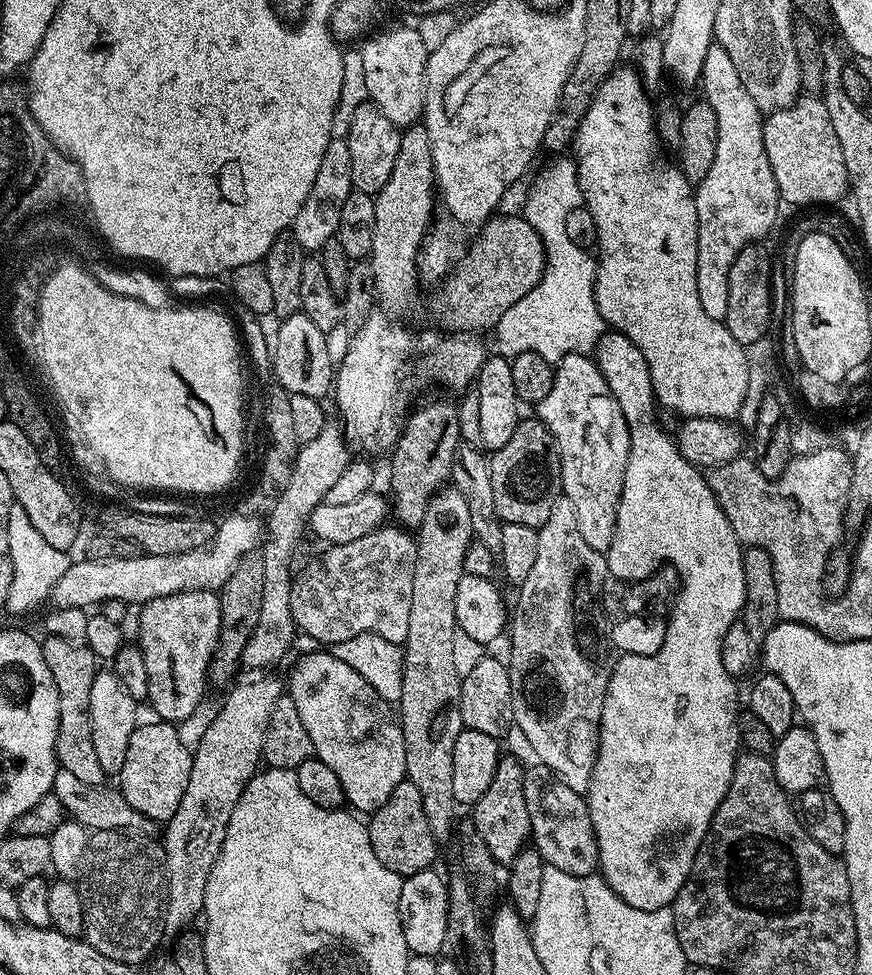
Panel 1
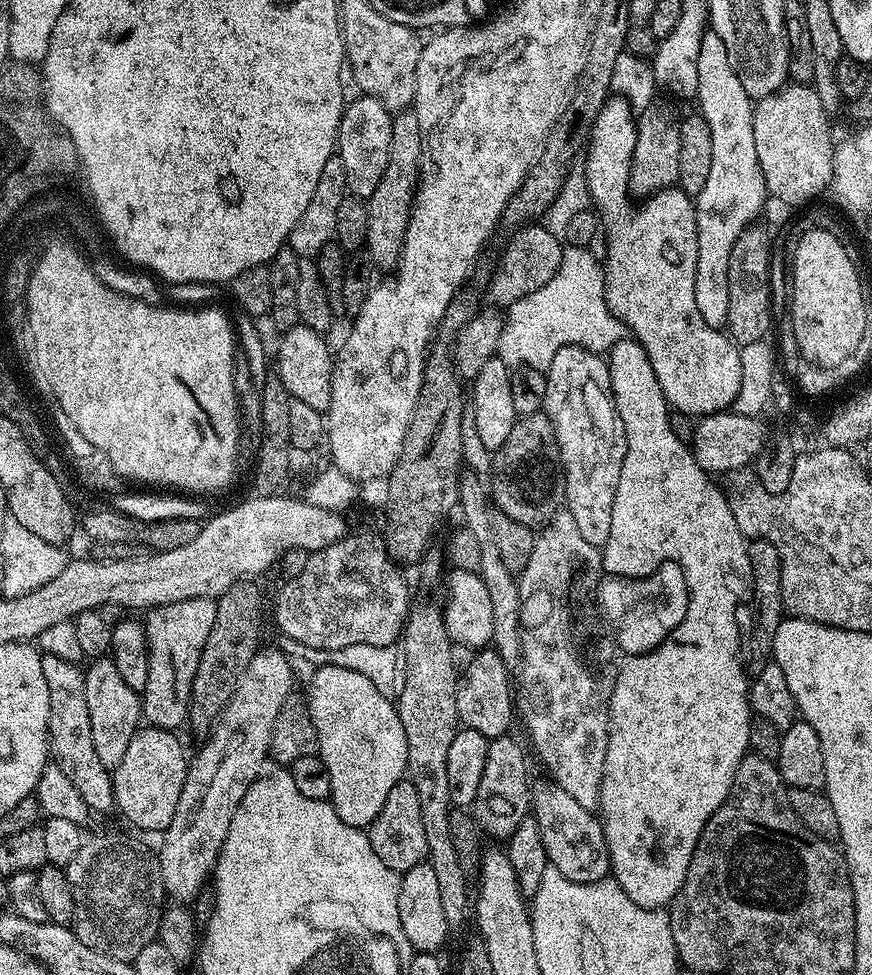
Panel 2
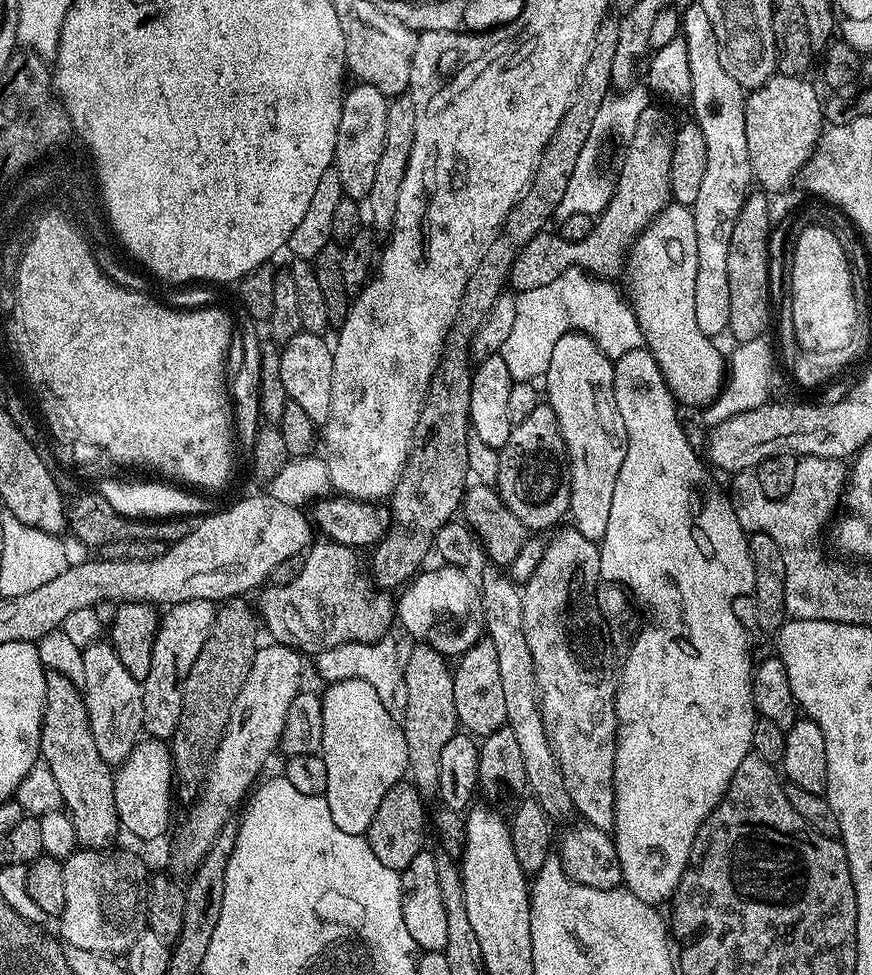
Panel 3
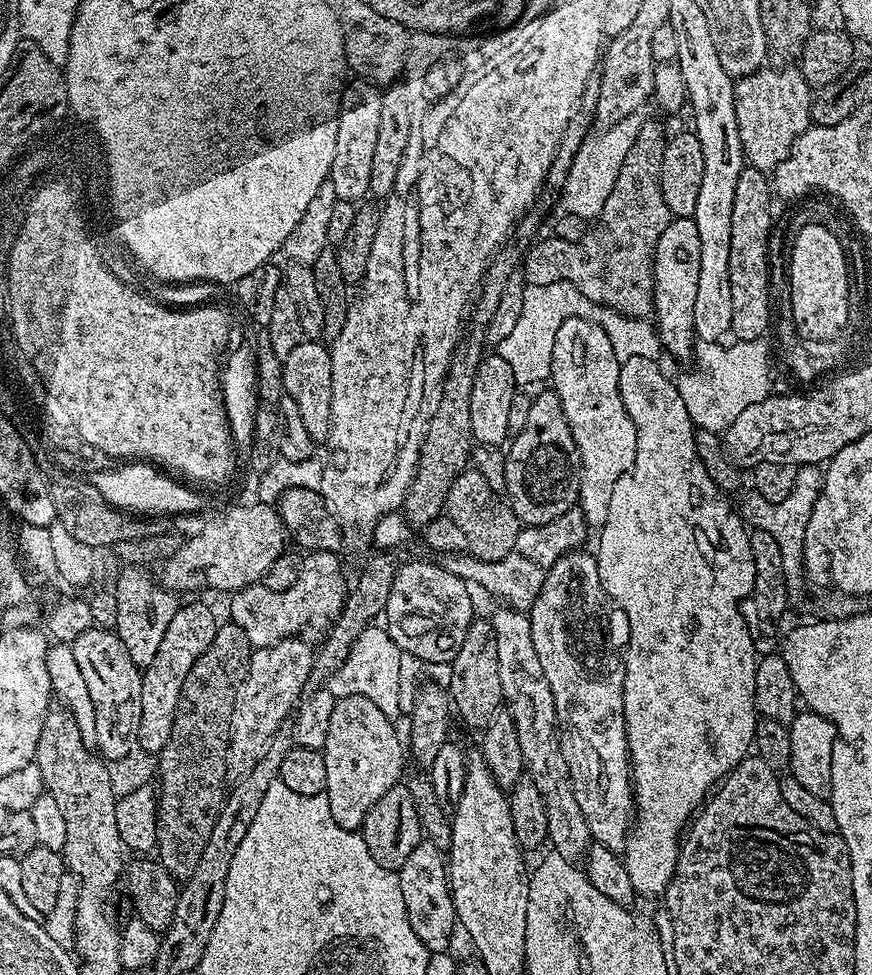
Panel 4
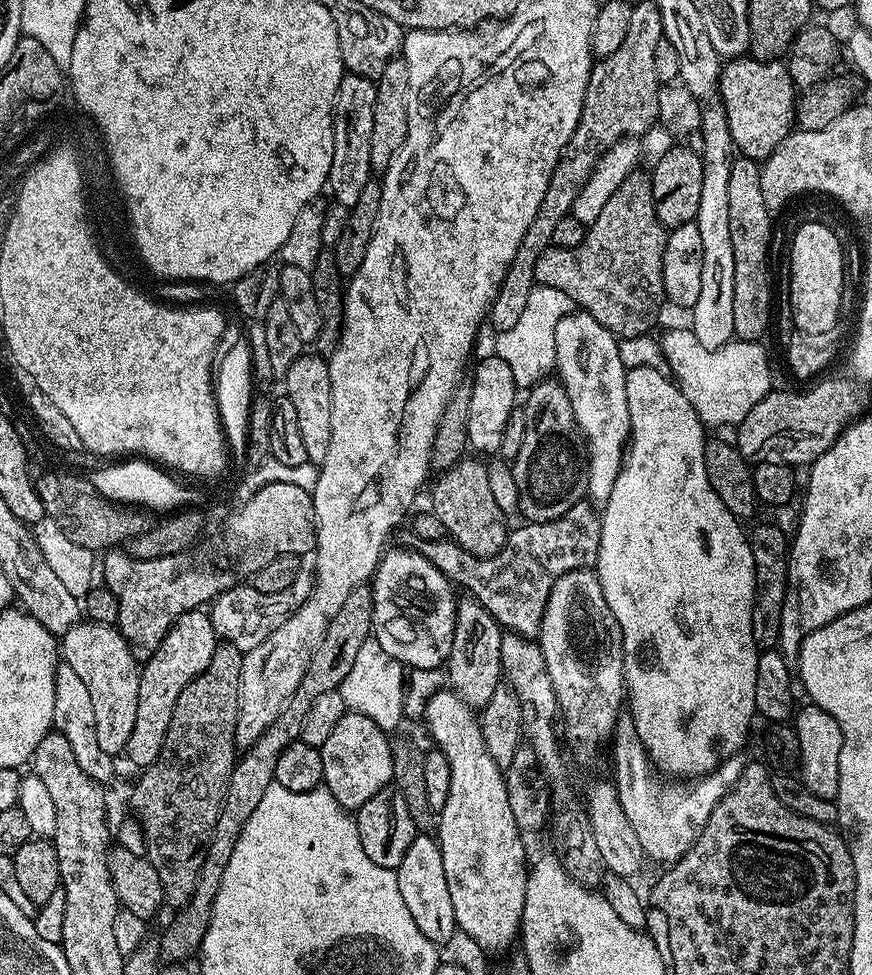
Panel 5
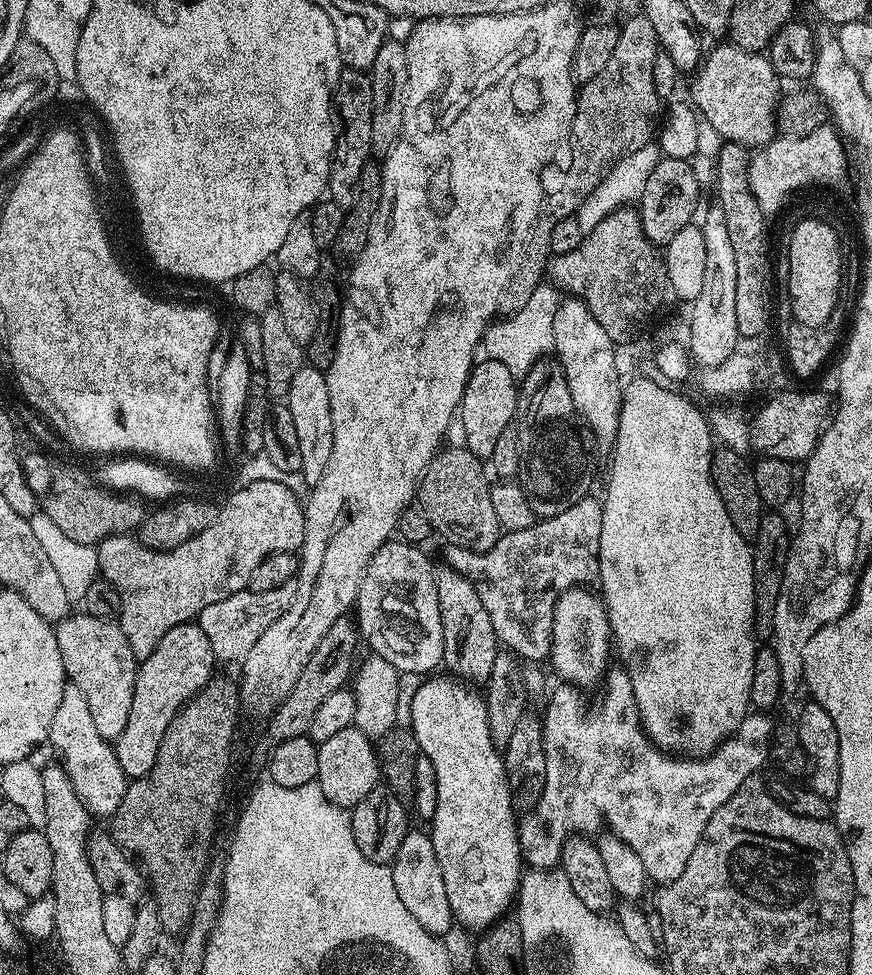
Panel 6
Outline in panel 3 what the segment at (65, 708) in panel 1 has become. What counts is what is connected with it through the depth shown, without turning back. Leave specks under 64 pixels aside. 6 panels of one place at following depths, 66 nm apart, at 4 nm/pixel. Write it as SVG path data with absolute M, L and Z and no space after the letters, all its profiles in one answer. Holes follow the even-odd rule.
M45 671L44 681L46 694L40 727L40 755L46 766L50 766L54 782L58 782L58 790L64 799L63 807L74 822L77 845L84 850L107 849L107 844L122 832L115 810L113 765L107 764L102 754L98 754L98 746L94 746L83 691L56 672Z

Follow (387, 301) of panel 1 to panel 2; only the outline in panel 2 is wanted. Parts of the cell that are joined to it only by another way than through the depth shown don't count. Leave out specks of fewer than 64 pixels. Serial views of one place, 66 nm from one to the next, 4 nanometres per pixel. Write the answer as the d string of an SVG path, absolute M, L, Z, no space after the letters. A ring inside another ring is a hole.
M405 110L393 115L390 134L390 162L386 174L378 182L378 190L366 198L368 206L368 243L367 255L372 257L377 269L395 269L400 259L402 242L408 225L408 215L412 209L412 197L420 183L420 155L422 142L418 130L418 114L415 110Z

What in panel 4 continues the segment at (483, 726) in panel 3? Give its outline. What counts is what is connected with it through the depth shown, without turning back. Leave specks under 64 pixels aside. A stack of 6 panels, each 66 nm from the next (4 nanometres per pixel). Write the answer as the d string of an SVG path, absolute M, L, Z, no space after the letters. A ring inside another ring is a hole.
M473 619L470 630L466 630L466 639L462 642L462 650L452 659L450 665L452 677L446 683L450 693L450 704L455 715L460 716L476 730L482 730L501 711L505 703L501 679L498 678L497 639L491 619Z

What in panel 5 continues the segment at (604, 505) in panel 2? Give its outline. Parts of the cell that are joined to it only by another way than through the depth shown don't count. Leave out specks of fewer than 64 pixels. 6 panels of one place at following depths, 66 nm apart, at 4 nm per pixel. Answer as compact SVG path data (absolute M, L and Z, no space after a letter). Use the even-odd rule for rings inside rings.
M573 310L558 322L554 330L558 379L564 385L574 410L576 424L584 435L588 449L587 499L603 506L614 491L614 482L624 465L626 449L630 443L630 406L626 406L626 374L620 357L620 345L602 322L588 312Z

